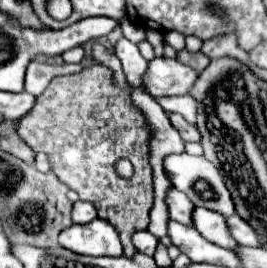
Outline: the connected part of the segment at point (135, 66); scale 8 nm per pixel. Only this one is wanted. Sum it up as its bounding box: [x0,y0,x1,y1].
[116,38,148,92]

